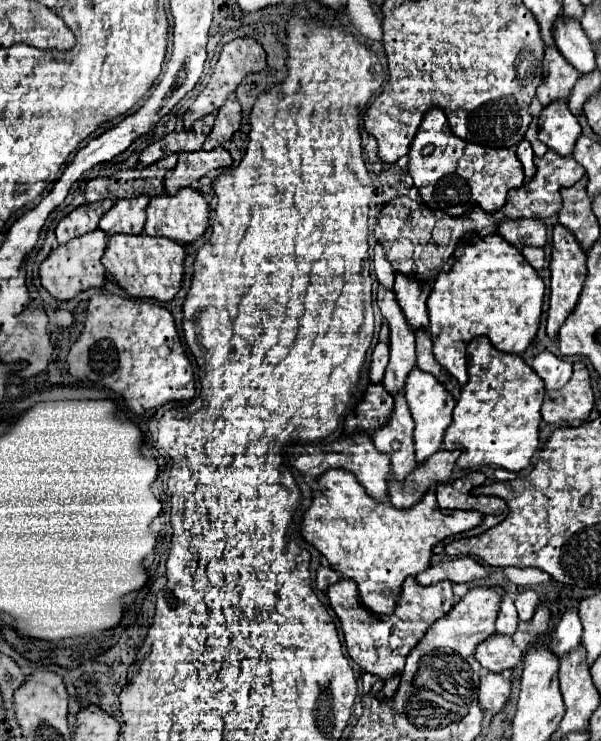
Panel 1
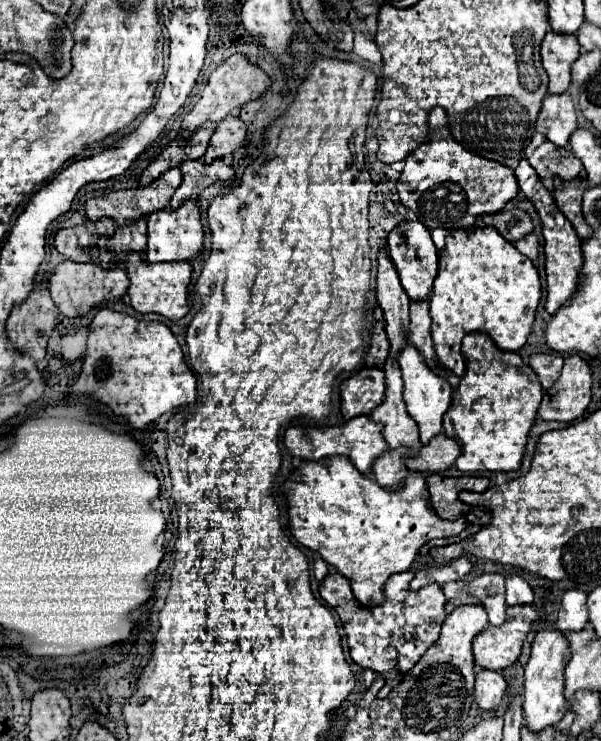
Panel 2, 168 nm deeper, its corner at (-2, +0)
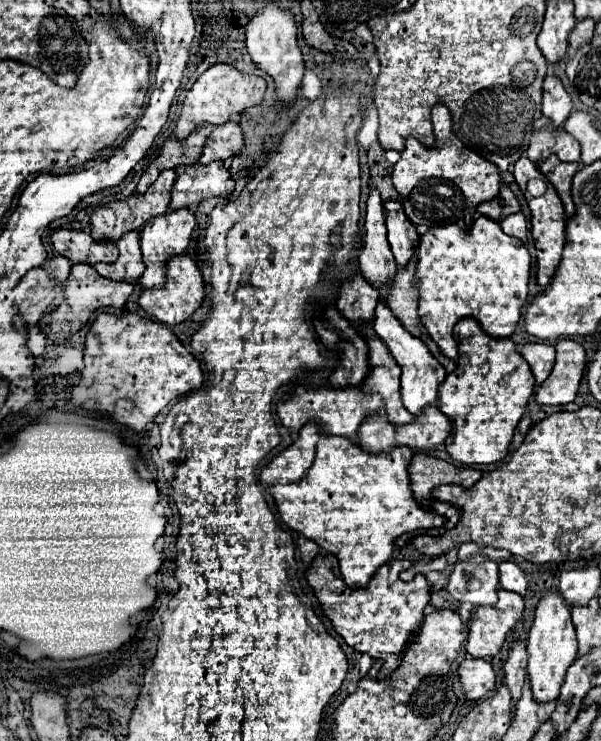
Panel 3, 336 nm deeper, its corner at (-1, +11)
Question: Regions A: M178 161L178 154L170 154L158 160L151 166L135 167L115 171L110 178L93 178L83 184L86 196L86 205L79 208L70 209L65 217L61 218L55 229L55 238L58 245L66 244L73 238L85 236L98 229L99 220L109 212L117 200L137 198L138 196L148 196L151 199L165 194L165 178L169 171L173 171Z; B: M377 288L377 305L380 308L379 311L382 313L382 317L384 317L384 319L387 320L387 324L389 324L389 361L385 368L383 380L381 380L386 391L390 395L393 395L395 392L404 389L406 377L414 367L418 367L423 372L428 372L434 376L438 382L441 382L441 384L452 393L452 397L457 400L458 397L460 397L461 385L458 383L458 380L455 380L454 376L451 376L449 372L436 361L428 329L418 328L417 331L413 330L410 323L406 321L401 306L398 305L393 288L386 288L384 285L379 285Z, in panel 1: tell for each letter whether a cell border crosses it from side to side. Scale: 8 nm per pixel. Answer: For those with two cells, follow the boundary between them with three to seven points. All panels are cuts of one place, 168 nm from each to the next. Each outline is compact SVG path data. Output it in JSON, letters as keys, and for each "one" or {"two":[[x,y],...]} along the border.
{"A":{"two":[[115,200],[107,197],[86,203]]},"B":{"two":[[415,331],[415,349],[416,366]]}}

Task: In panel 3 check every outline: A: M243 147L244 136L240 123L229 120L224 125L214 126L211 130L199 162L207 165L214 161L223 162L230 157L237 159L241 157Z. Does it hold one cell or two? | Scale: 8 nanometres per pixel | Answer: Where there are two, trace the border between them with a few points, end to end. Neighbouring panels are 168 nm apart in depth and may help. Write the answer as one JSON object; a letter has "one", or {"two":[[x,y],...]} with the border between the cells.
{"A":"one"}

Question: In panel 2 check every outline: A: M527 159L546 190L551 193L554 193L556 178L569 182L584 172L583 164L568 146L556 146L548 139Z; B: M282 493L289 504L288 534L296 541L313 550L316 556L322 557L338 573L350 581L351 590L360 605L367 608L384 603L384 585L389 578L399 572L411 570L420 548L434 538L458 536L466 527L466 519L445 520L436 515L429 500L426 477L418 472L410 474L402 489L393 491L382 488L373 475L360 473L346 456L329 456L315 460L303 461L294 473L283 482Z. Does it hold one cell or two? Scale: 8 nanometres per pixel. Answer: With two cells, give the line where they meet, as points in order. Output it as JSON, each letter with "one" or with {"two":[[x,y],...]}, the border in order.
{"A":"one","B":"one"}

